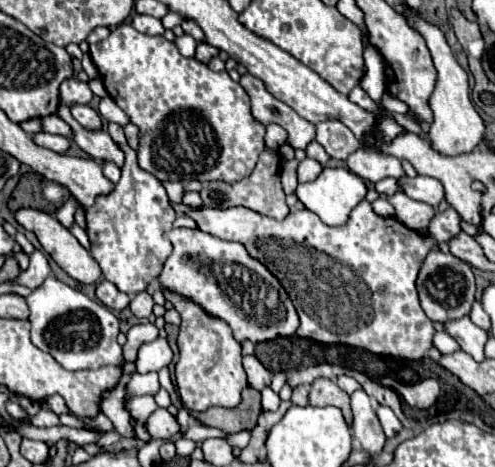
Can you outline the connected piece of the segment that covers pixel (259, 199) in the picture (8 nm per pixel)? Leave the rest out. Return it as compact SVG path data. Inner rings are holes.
M265 148L259 156L259 162L251 176L239 180L239 182L205 182L203 190L199 192L201 200L207 208L233 208L233 206L245 206L249 210L255 210L259 214L265 214L275 220L283 220L289 214L289 206L285 202L285 192L281 186L281 158L279 152Z

